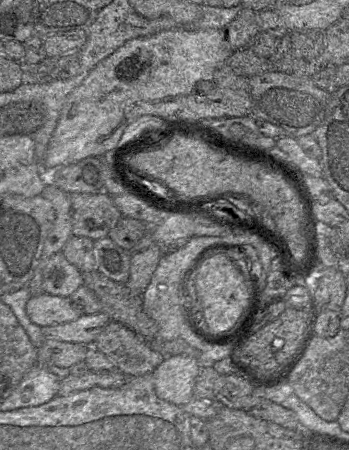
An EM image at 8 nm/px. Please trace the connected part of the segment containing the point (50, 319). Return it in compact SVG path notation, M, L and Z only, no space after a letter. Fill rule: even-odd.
M42 293L31 296L26 304L26 314L32 323L47 327L75 321L82 312L69 298Z

